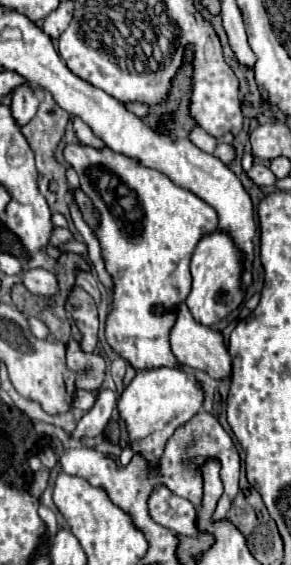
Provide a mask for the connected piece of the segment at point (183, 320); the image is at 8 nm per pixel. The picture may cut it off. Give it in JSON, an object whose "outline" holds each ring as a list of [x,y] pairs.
{"outline":[[[177,305],[173,311],[177,311],[177,323],[171,329],[171,351],[179,363],[189,369],[205,371],[213,379],[225,379],[231,371],[231,355],[223,341],[223,333],[197,323],[185,305]]]}

